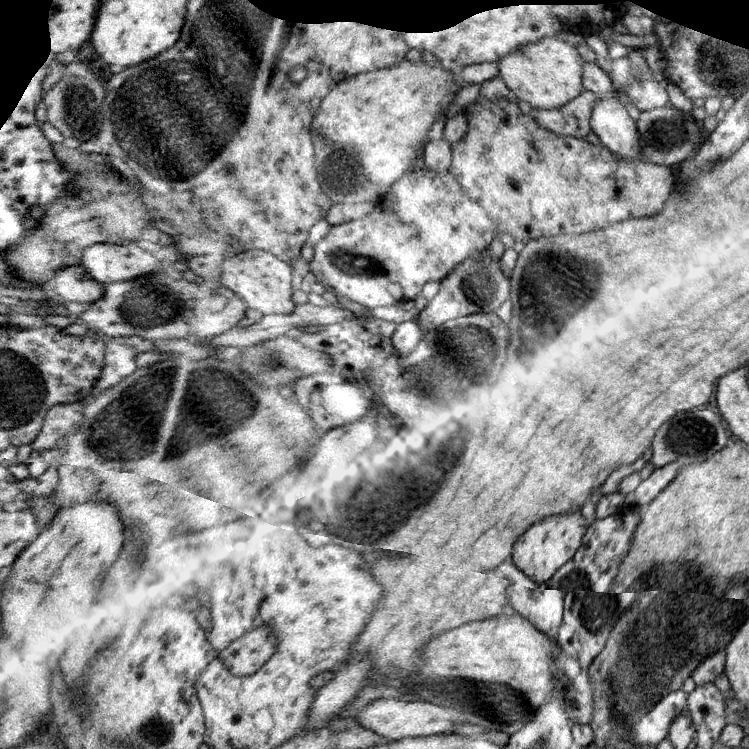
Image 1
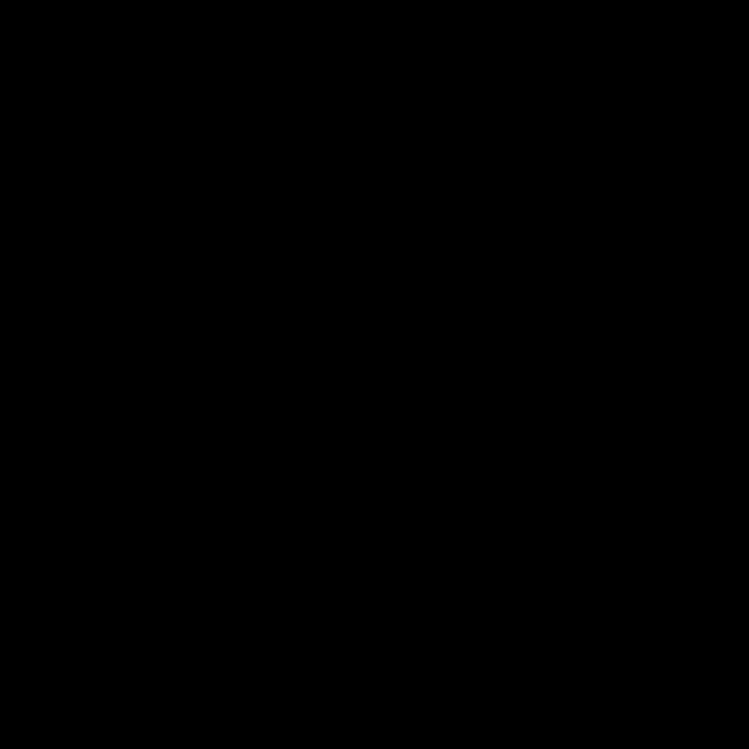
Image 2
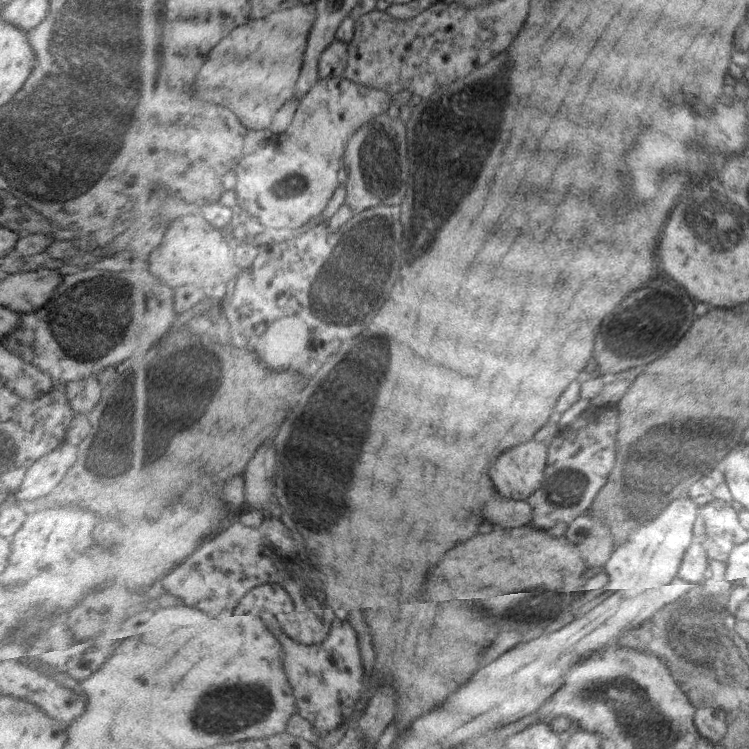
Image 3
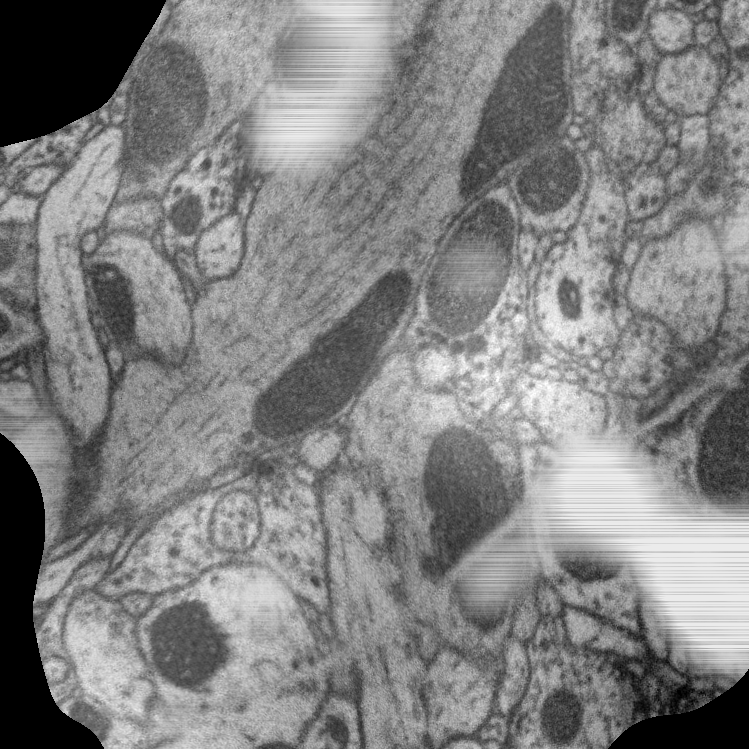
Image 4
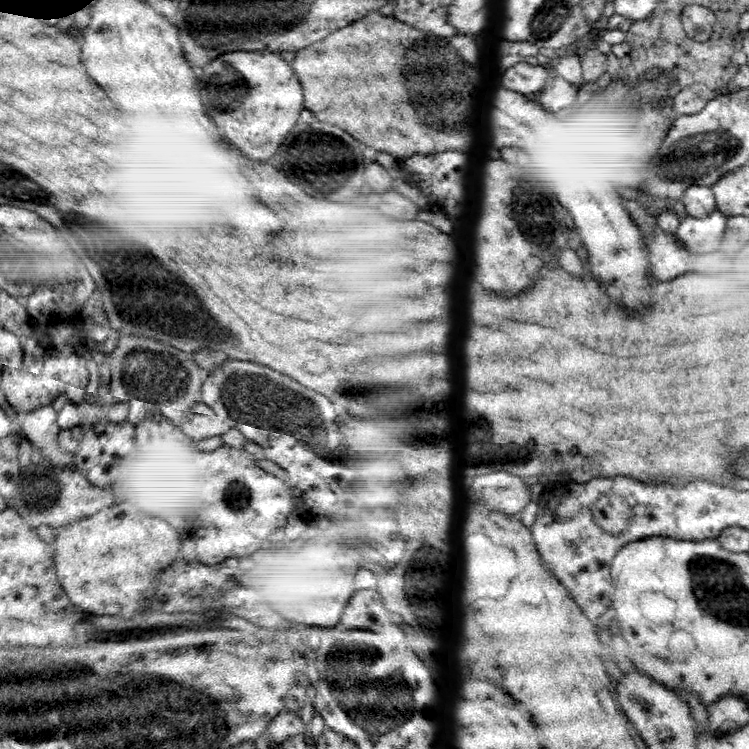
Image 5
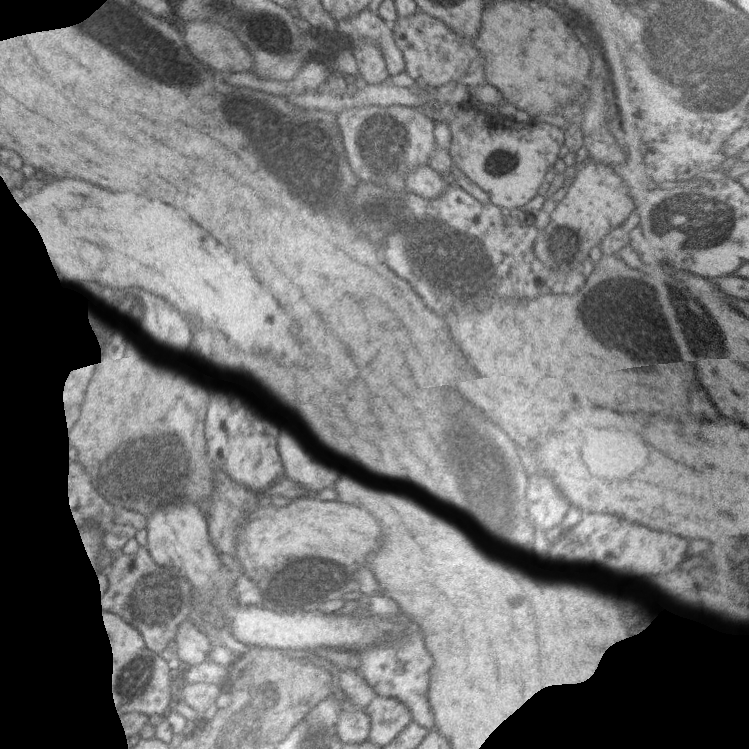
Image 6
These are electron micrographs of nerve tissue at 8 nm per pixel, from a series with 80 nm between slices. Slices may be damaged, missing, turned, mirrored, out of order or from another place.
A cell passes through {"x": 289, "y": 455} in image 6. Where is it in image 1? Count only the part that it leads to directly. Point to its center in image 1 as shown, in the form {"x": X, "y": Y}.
{"x": 543, "y": 552}

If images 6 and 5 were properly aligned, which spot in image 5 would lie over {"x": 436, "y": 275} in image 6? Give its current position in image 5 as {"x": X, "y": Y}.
{"x": 287, "y": 404}

